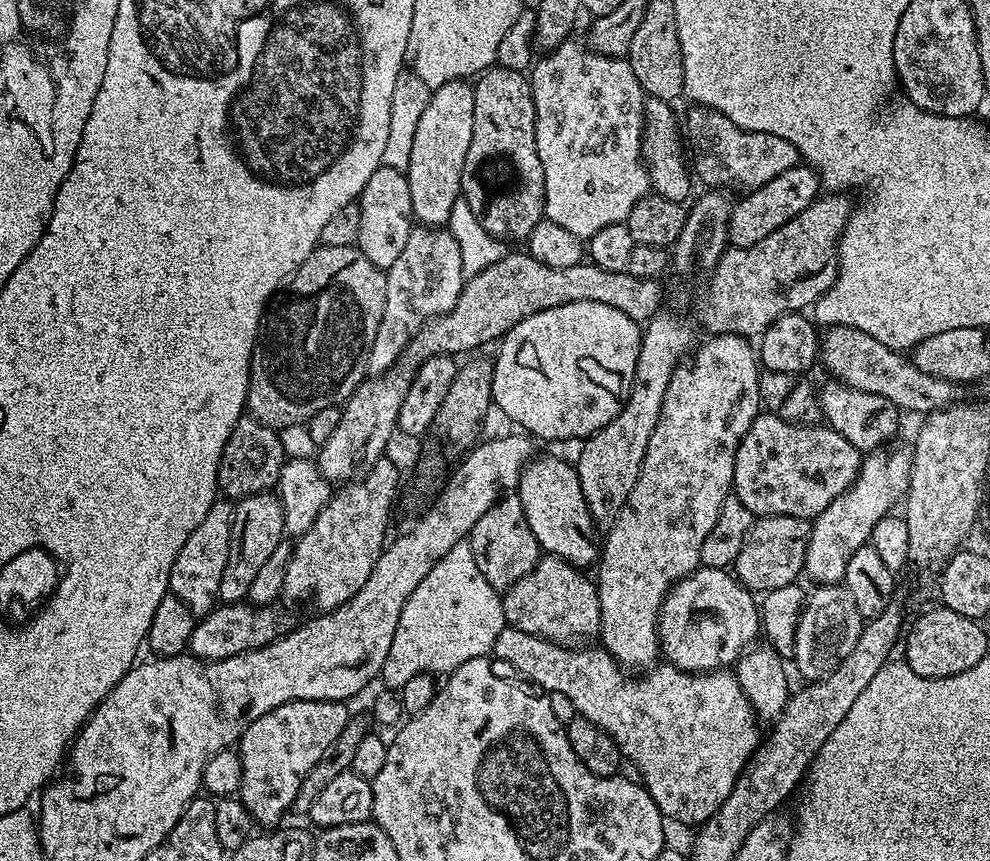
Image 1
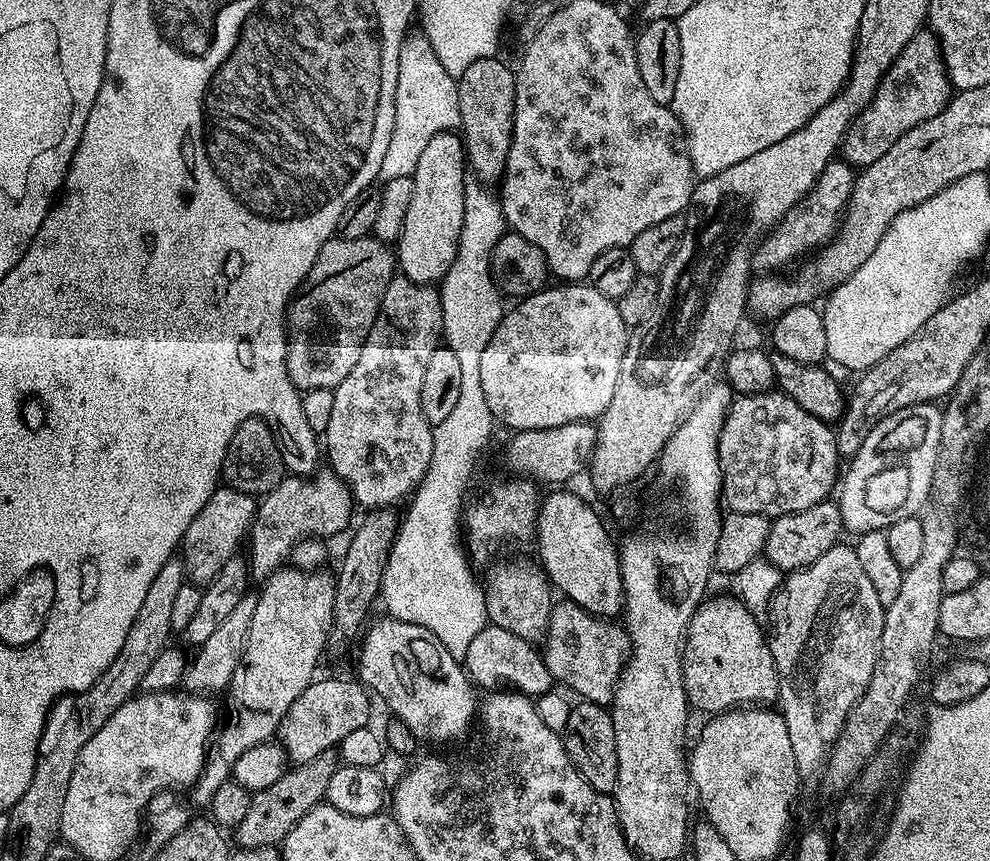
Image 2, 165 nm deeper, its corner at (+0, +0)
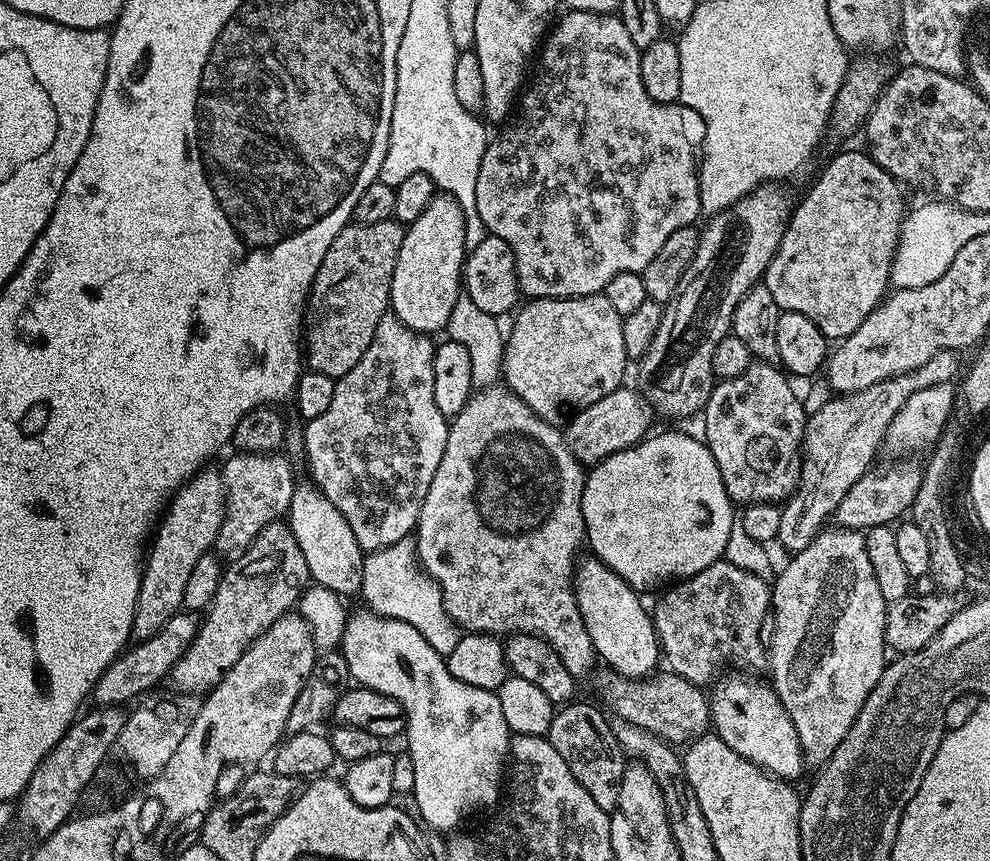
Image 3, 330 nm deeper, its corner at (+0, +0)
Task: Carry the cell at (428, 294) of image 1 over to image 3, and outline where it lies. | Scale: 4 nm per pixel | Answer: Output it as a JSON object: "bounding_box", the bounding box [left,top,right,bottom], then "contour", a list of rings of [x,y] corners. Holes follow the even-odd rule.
{"bounding_box":[303,314,450,554],"contour":[[[385,314],[378,322],[378,330],[374,330],[374,338],[366,354],[358,358],[358,366],[354,366],[354,370],[350,370],[336,380],[334,399],[330,402],[330,407],[322,414],[318,414],[318,418],[309,420],[303,425],[308,472],[312,475],[309,476],[311,483],[320,488],[322,494],[326,494],[326,498],[330,498],[330,502],[334,502],[338,510],[342,510],[342,518],[350,522],[350,530],[354,530],[354,538],[358,538],[358,546],[366,554],[377,552],[386,546],[394,546],[394,542],[407,540],[413,535],[416,520],[422,510],[422,502],[426,498],[426,490],[430,490],[430,482],[434,482],[434,474],[438,471],[438,462],[442,462],[450,420],[442,414],[442,410],[438,410],[438,405],[434,402],[434,366],[432,363],[435,353],[436,344],[431,335],[410,330],[410,326],[403,324],[397,316]]]}

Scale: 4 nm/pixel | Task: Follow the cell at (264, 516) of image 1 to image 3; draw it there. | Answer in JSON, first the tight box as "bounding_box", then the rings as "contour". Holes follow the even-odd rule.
{"bounding_box":[94,610,201,706],"contour":[[[187,610],[178,611],[168,619],[164,628],[157,630],[150,638],[133,643],[131,647],[121,652],[115,662],[102,674],[102,678],[98,678],[94,689],[95,703],[100,706],[105,704],[124,706],[127,705],[127,700],[135,701],[151,693],[153,691],[151,688],[159,680],[165,681],[169,677],[172,668],[194,642],[200,629],[200,622],[201,617],[197,613]]]}

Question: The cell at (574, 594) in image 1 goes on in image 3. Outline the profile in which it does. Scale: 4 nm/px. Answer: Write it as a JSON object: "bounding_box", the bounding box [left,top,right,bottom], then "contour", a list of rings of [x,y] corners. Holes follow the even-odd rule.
{"bounding_box":[596,670,710,746],"contour":[[[604,670],[596,680],[596,688],[604,695],[605,702],[617,712],[615,715],[619,719],[645,728],[673,746],[687,745],[710,724],[709,697],[705,689],[694,682],[686,682],[686,678],[671,670],[657,671],[643,680],[631,680],[614,671]]]}

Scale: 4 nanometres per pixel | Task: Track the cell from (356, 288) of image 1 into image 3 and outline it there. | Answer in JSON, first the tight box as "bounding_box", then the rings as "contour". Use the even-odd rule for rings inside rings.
{"bounding_box":[302,218,405,378],"contour":[[[395,218],[369,224],[350,222],[330,242],[308,294],[302,325],[306,364],[311,371],[339,378],[358,366],[378,322],[389,311],[390,282],[405,231],[405,225]]]}

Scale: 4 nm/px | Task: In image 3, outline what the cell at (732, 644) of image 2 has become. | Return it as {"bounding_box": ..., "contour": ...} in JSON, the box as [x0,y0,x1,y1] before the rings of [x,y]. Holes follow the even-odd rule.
{"bounding_box":[708,674,806,782],"contour":[[[724,674],[711,685],[708,714],[715,735],[750,762],[780,780],[796,782],[806,772],[802,746],[798,742],[798,730],[786,714],[786,706],[776,696],[771,683],[755,680],[755,675],[728,676]]]}

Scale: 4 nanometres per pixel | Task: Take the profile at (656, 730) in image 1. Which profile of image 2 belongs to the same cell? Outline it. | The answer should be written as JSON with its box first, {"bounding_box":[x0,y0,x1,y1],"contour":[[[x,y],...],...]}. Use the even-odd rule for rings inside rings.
{"bounding_box":[462,623,554,698],"contour":[[[490,623],[485,624],[482,630],[478,630],[474,642],[470,642],[470,650],[466,650],[462,667],[468,673],[473,685],[481,689],[488,688],[484,690],[496,690],[501,685],[511,686],[515,691],[535,698],[541,696],[543,692],[553,691],[554,688],[554,681],[548,673],[543,655],[533,645],[518,638],[518,634],[510,634],[510,630],[502,630],[502,626]]]}

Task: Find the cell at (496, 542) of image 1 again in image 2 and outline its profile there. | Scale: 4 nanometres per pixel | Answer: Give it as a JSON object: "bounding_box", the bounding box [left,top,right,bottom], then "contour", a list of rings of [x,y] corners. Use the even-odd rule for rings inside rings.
{"bounding_box":[484,560,554,646],"contour":[[[512,560],[509,564],[498,565],[489,574],[488,584],[486,580],[484,601],[488,623],[502,626],[502,630],[510,630],[510,634],[518,634],[518,638],[536,646],[548,633],[554,603],[554,589],[543,571],[533,561],[532,564],[528,560]]]}

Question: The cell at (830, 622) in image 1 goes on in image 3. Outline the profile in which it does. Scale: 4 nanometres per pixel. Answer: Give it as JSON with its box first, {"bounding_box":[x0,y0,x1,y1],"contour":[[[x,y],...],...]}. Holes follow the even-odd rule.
{"bounding_box":[766,526,888,770],"contour":[[[839,526],[821,530],[814,542],[806,546],[806,550],[795,553],[789,560],[792,561],[781,572],[779,569],[771,585],[772,607],[770,631],[766,636],[766,668],[772,671],[770,683],[776,689],[777,698],[782,706],[786,706],[786,714],[790,714],[794,730],[798,730],[804,763],[809,769],[816,770],[826,763],[830,754],[834,754],[842,738],[846,738],[870,690],[874,690],[874,686],[878,686],[878,678],[882,678],[886,667],[884,631],[888,604],[882,598],[882,590],[878,590],[878,582],[874,579],[863,531]]]}

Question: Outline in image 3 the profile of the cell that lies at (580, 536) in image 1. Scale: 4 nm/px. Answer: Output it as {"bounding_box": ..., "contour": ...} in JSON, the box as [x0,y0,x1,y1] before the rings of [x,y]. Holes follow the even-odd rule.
{"bounding_box":[572,558,662,680],"contour":[[[595,558],[587,559],[577,563],[572,589],[597,657],[605,660],[611,671],[631,680],[643,680],[653,675],[658,668],[656,663],[661,663],[662,649],[649,609],[644,609],[643,602],[636,597],[639,596],[637,589],[618,578],[610,566]]]}

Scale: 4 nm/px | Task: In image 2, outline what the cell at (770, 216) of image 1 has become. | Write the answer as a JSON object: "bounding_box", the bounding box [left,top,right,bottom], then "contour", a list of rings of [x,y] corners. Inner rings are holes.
{"bounding_box":[752,158,858,274],"contour":[[[833,158],[822,170],[815,186],[808,191],[802,203],[793,208],[771,232],[759,241],[758,247],[752,254],[752,267],[760,274],[776,274],[779,268],[787,266],[791,260],[799,258],[803,252],[811,253],[819,250],[835,237],[844,209],[848,207],[848,199],[856,185],[858,172],[847,160]]]}

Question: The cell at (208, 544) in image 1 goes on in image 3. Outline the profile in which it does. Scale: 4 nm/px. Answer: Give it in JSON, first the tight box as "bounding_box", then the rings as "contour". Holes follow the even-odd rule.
{"bounding_box":[214,451,298,562],"contour":[[[241,451],[235,455],[219,469],[220,477],[224,479],[224,517],[214,545],[215,551],[228,562],[242,558],[263,528],[279,521],[288,512],[290,498],[298,483],[287,455]]]}

